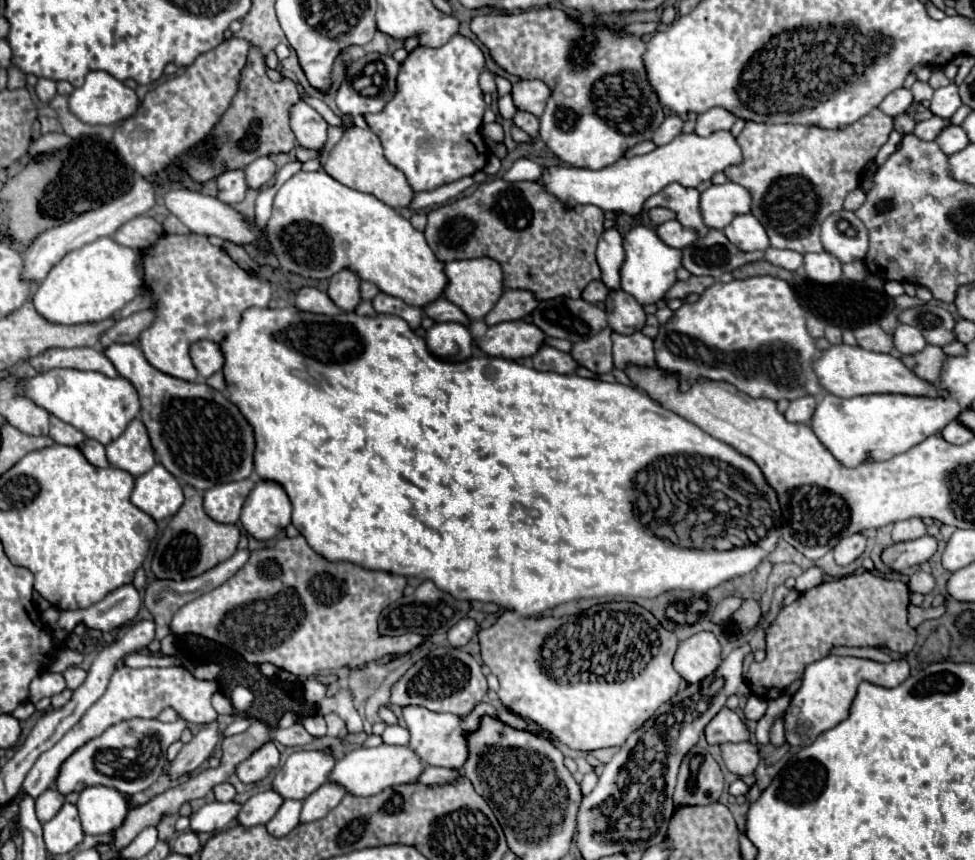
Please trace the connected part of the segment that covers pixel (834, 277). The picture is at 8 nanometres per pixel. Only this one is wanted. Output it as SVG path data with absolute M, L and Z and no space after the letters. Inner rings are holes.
M805 253L803 269L811 281L835 283L841 279L841 261L829 253Z

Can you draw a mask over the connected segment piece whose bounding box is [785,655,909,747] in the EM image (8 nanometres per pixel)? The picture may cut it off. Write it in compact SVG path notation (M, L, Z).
M829 655L811 663L805 669L801 689L793 695L791 705L785 713L787 743L805 747L813 743L827 729L833 729L835 725L839 725L849 715L851 703L857 695L857 687L861 681L871 681L881 687L897 687L907 677L909 677L909 663L905 659L897 659L891 663L877 663L871 659Z

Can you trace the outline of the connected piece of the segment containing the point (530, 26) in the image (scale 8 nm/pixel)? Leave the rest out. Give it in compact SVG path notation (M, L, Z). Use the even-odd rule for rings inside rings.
M529 9L517 15L491 13L475 17L471 29L487 45L495 63L507 73L521 79L539 78L549 85L551 97L539 119L539 137L563 163L585 169L609 167L609 163L615 163L629 147L651 139L653 131L663 123L663 107L647 83L641 59L645 43L639 37L623 37L617 29L585 29L559 9ZM615 73L619 73L619 85L595 85Z

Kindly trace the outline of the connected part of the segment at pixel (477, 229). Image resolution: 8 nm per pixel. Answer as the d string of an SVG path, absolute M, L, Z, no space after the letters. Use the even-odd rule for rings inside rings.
M493 179L489 183L481 183L473 195L469 197L463 197L463 199L457 199L453 203L447 203L447 205L441 205L437 209L433 209L429 215L427 215L427 227L425 227L425 239L429 243L429 247L433 249L435 257L441 261L441 263L447 263L447 261L453 261L453 259L477 259L477 257L489 257L489 259L495 259L501 269L503 269L503 285L507 289L525 289L525 291L531 291L535 295L535 299L539 301L545 301L545 299L553 299L557 295L565 295L565 297L571 297L571 299L579 299L583 289L599 277L599 265L595 261L595 247L597 247L597 239L601 237L601 231L603 229L603 211L595 205L577 205L575 209L565 209L561 207L561 203L557 203L557 199L553 199L553 195L545 195L545 191L541 191L541 187L537 187L537 183L533 181L515 181L515 183L509 183L509 181L501 181L501 179Z

